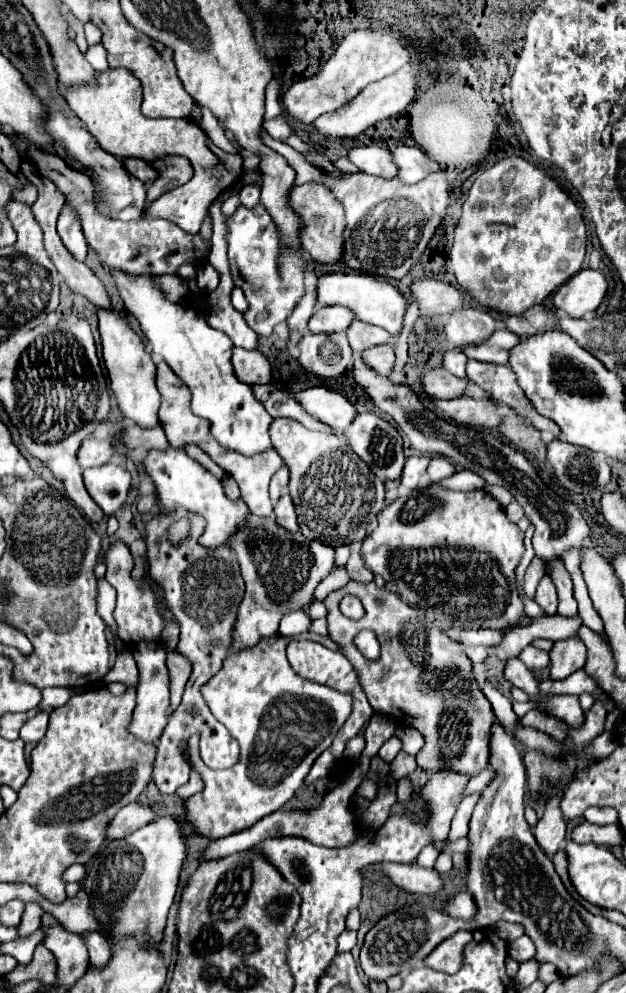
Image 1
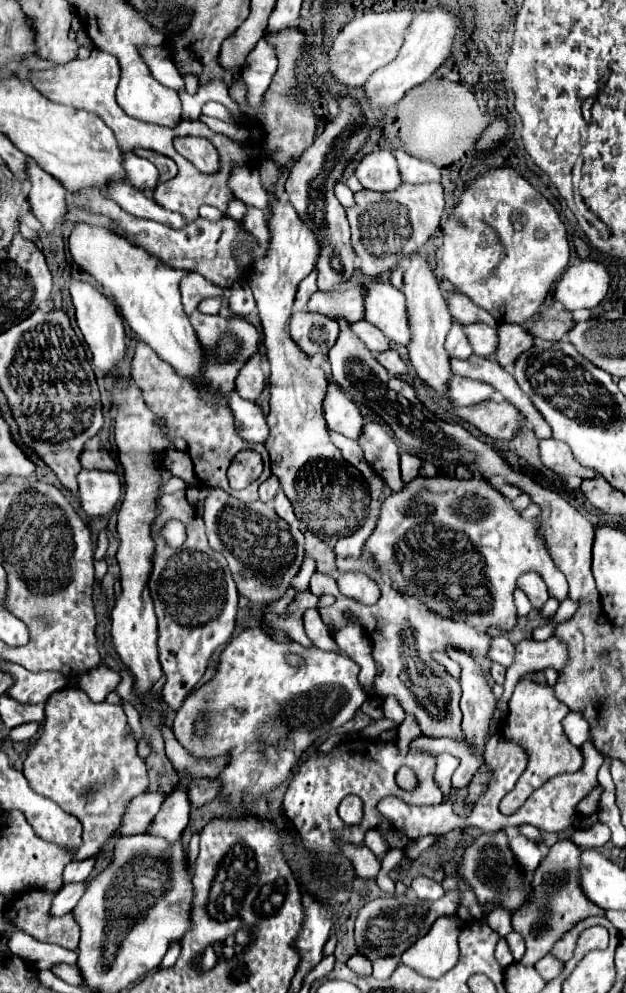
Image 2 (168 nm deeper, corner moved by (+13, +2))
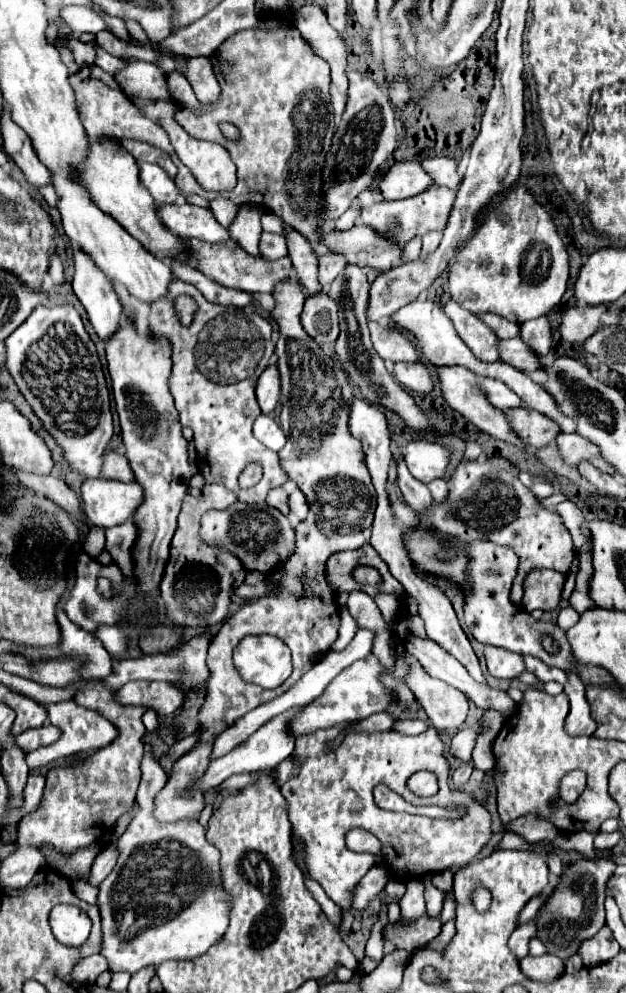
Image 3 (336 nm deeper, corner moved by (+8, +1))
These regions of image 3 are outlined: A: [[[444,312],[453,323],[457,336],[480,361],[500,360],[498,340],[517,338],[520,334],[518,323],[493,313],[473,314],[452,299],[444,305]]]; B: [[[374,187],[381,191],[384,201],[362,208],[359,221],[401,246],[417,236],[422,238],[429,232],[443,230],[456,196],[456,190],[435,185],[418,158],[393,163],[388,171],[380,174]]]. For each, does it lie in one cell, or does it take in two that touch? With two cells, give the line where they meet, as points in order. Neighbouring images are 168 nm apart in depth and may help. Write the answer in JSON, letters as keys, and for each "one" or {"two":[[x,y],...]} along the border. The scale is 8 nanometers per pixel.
{"A":{"two":[[476,314],[487,327],[498,339]]},"B":{"two":[[433,184],[411,197],[384,200]]}}

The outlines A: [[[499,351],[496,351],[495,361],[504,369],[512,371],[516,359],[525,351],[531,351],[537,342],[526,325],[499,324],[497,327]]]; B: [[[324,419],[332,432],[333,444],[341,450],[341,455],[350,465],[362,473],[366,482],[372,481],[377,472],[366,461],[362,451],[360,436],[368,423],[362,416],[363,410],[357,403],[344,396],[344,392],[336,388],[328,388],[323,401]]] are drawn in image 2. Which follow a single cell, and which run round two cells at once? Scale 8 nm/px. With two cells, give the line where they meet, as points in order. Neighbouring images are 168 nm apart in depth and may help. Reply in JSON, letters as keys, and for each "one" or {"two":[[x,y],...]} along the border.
{"A":"one","B":{"two":[[332,432],[336,431],[341,435],[358,441]]}}

